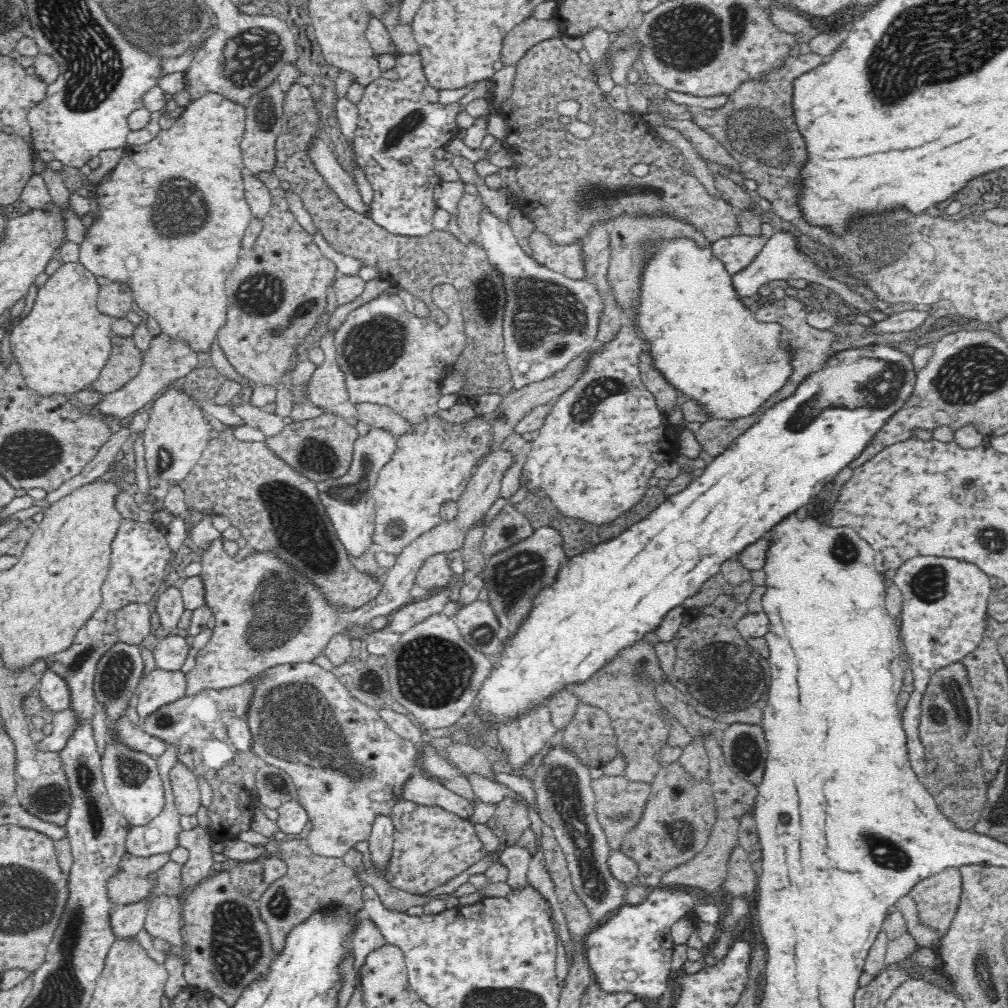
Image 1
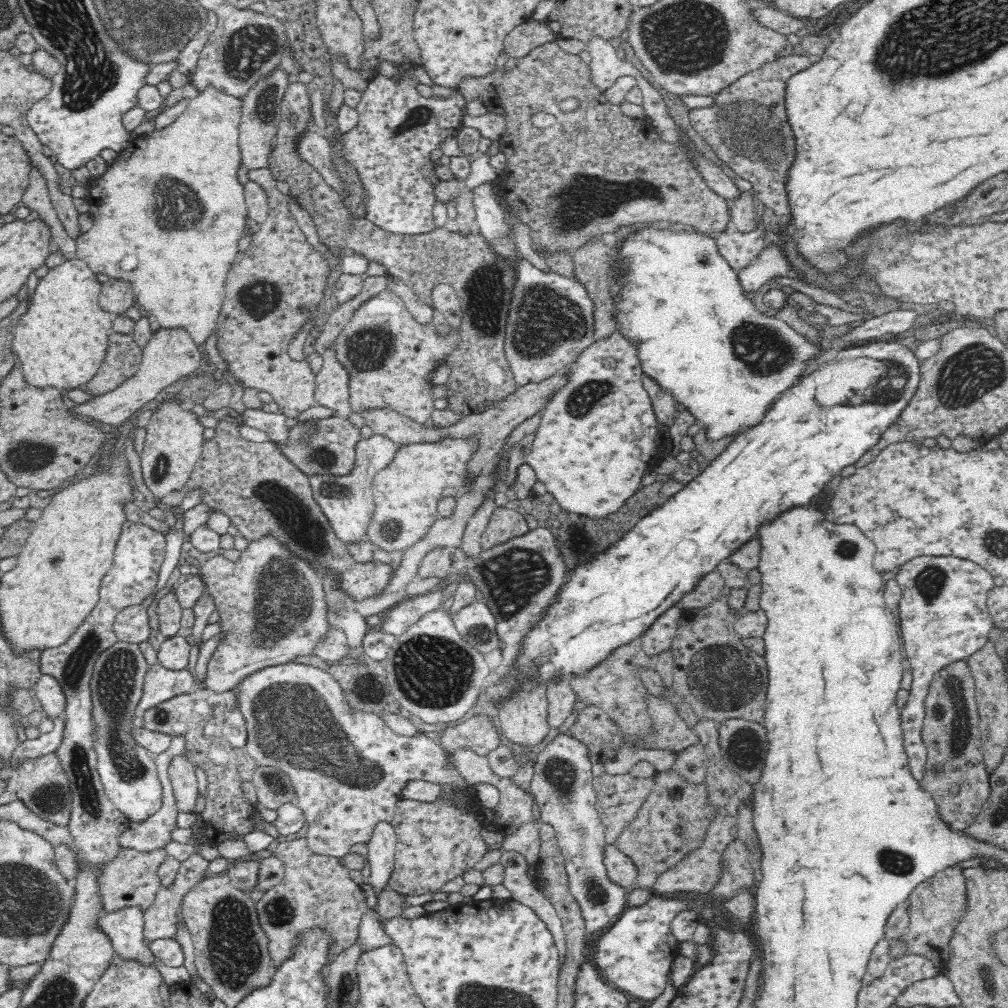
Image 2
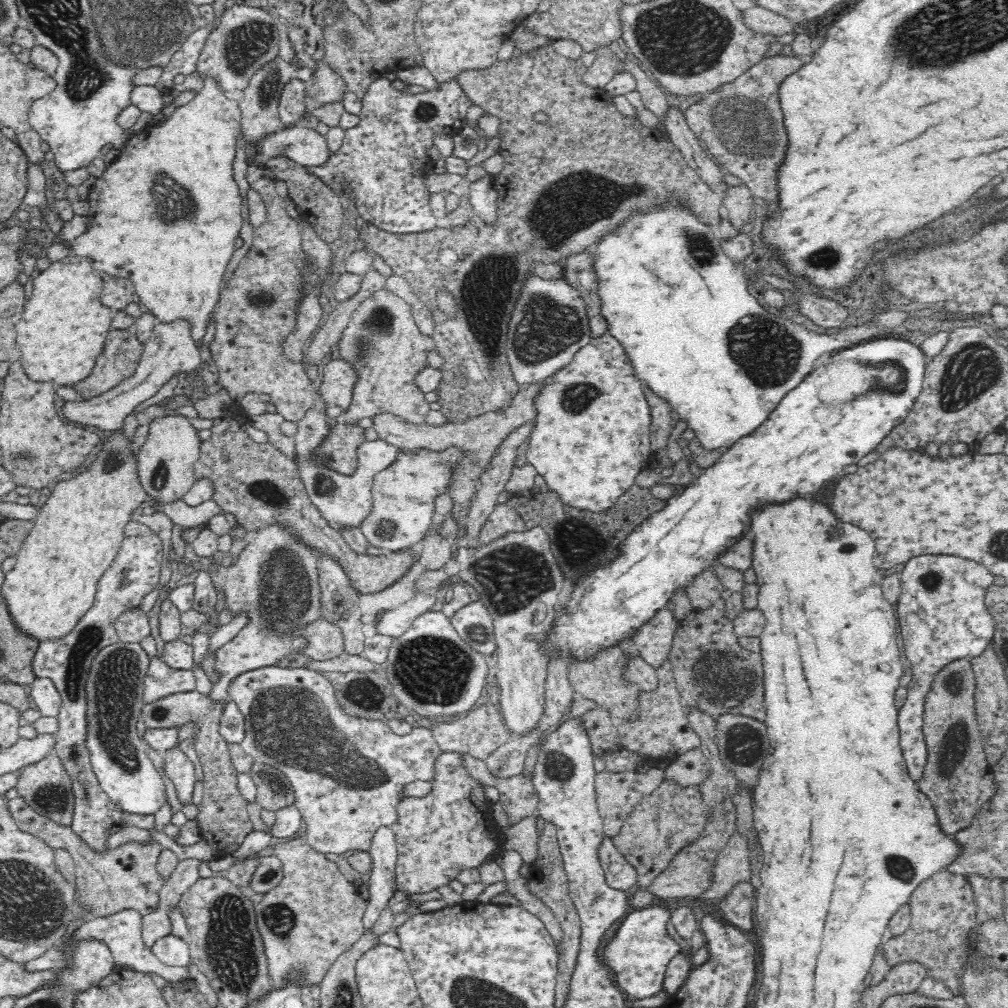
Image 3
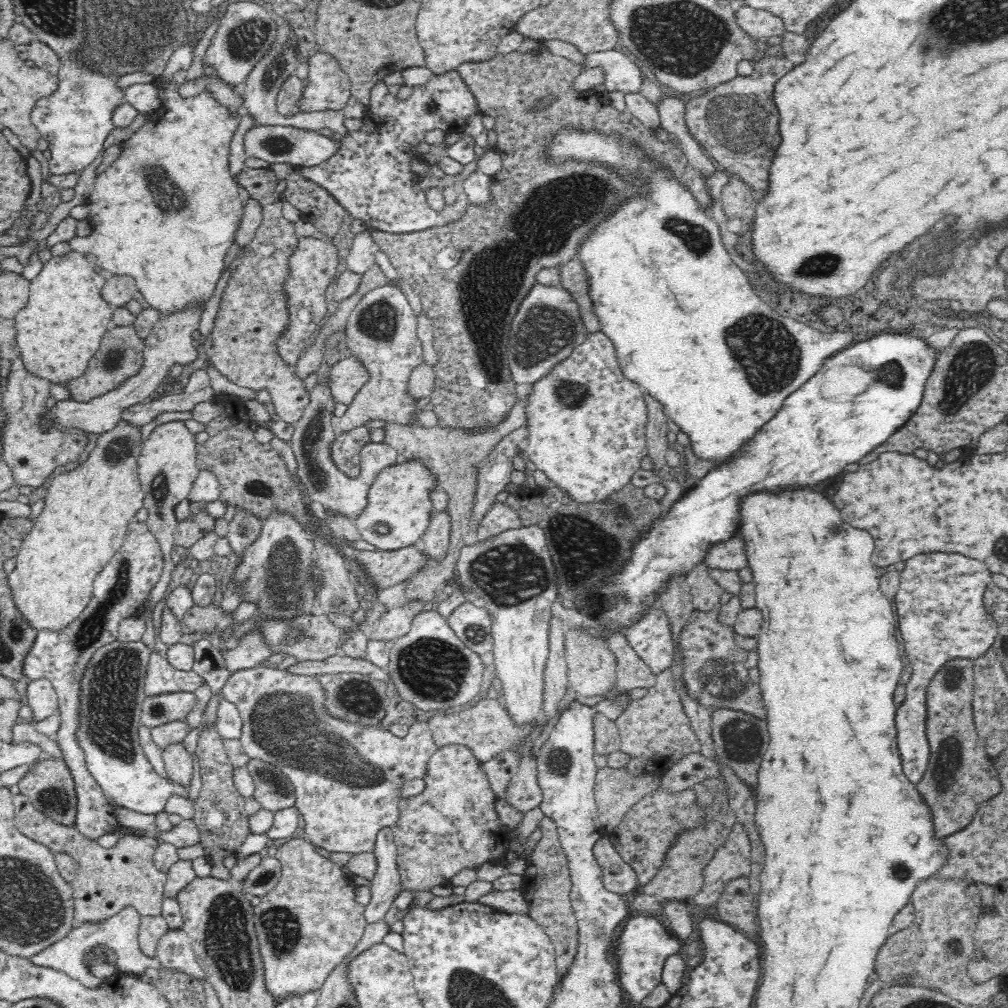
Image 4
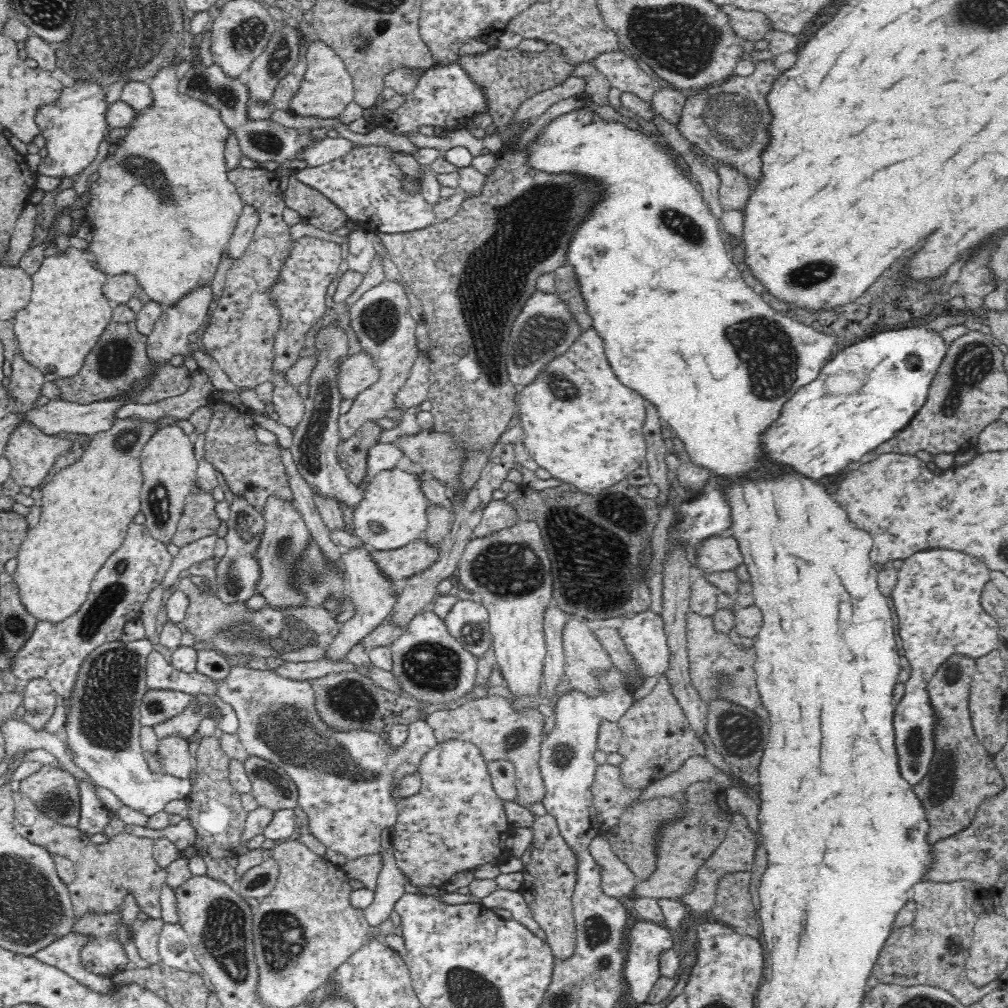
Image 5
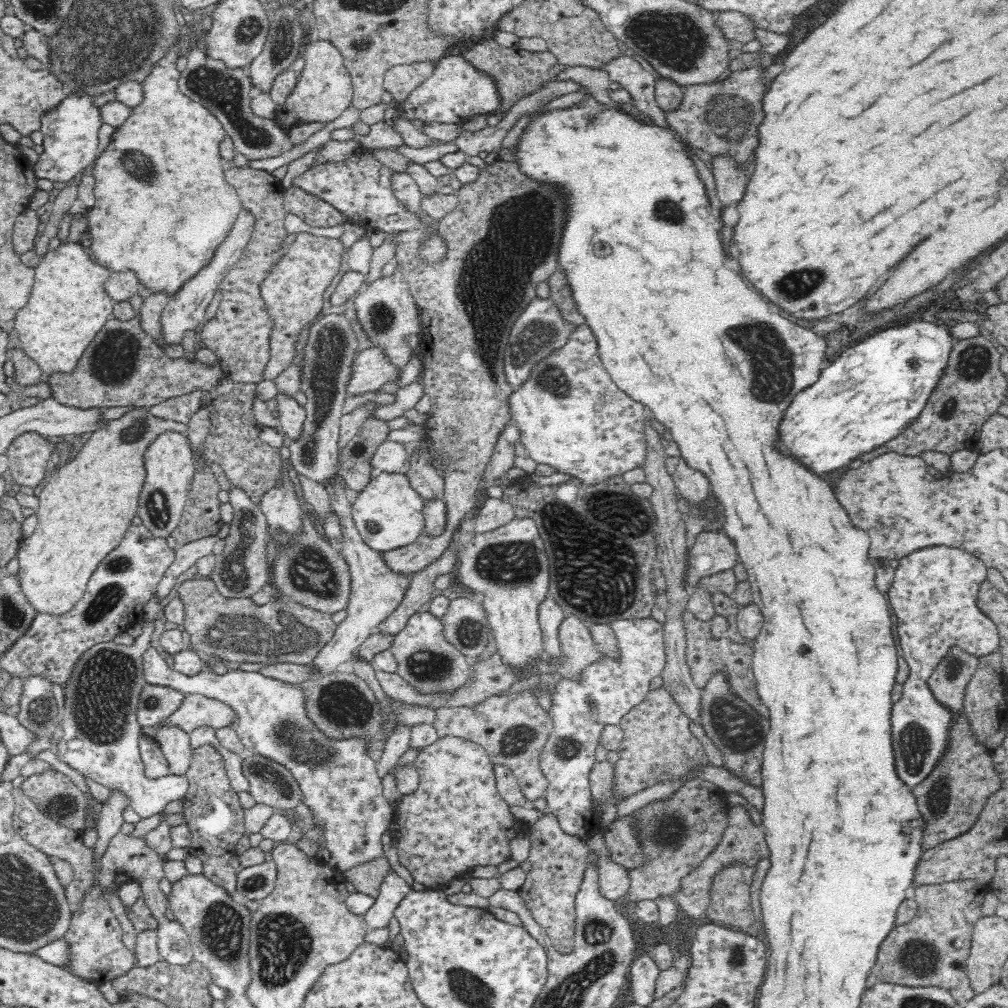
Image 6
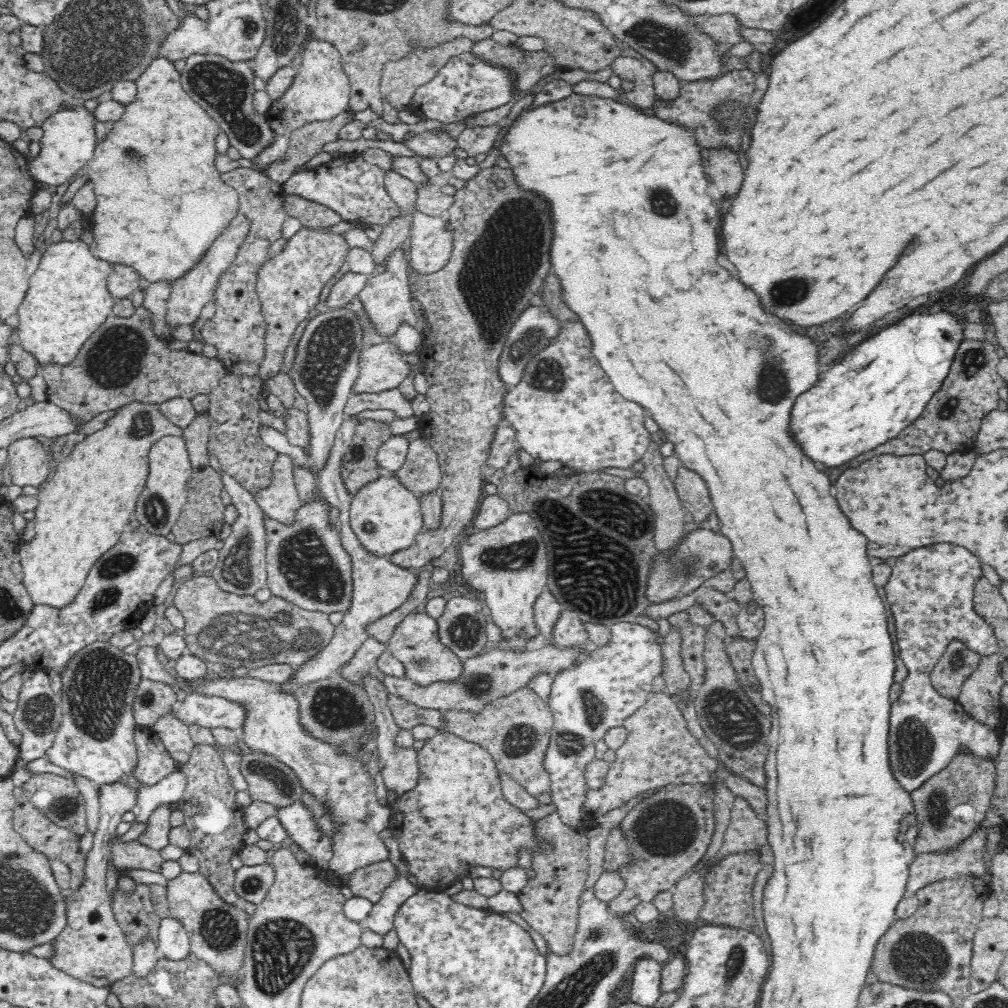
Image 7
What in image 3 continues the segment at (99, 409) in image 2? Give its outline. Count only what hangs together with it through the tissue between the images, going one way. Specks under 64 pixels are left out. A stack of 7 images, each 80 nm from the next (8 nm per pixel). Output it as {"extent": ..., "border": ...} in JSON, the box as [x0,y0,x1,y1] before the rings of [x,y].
{"extent":[62,320,202,431],"border":[[[176,320],[172,324],[160,323],[153,328],[153,334],[143,344],[141,360],[133,376],[125,379],[120,385],[105,394],[88,400],[66,402],[62,406],[64,418],[83,426],[94,426],[103,431],[120,431],[124,418],[149,398],[152,398],[166,382],[170,382],[178,374],[186,374],[196,370],[202,364],[199,347],[191,337],[187,322]]]}

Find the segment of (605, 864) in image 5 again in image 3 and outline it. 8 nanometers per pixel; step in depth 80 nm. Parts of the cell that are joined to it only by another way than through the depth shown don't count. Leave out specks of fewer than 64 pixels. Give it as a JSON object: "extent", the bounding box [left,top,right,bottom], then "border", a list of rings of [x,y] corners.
{"extent":[599,839,637,891],"border":[[[612,839],[602,842],[599,858],[609,886],[625,891],[637,884],[635,867],[615,848]]]}

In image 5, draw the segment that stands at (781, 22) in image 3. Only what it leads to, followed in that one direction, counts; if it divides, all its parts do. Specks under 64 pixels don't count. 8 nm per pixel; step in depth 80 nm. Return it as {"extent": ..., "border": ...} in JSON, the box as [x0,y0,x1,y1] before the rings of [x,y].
{"extent":[728,8,776,40],"border":[[[736,8],[728,14],[728,17],[731,18],[731,26],[742,39],[762,40],[766,39],[769,33],[776,31],[771,18],[758,10]]]}

